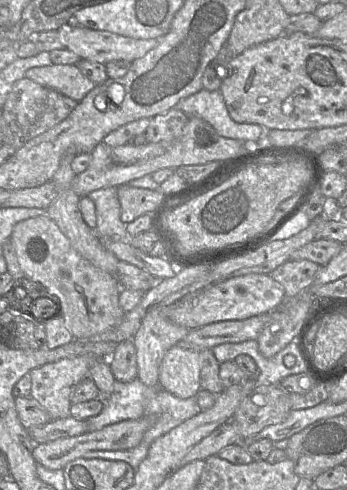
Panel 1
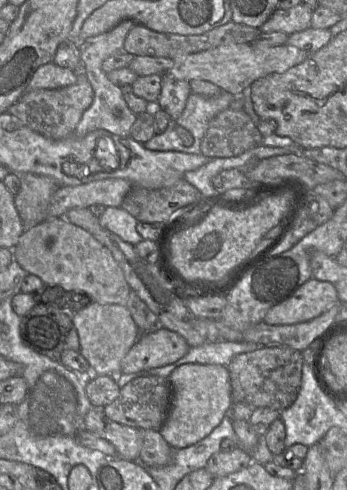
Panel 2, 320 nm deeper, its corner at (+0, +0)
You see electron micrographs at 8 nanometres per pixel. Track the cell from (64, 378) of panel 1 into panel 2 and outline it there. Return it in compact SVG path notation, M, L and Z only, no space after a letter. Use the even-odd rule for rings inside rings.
M162 327L141 333L121 362L121 374L130 374L173 364L187 354L190 347L179 334Z

